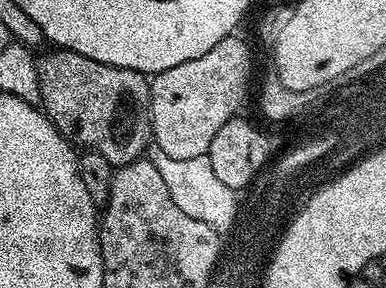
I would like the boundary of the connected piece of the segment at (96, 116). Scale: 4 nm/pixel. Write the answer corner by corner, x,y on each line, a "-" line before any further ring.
52,49
49,55
40,55
36,67
40,82
39,106
69,143
84,151
102,153
113,168
125,167
145,154
144,146
152,139
152,85
145,72
106,65
90,57
82,57
82,53
63,49

